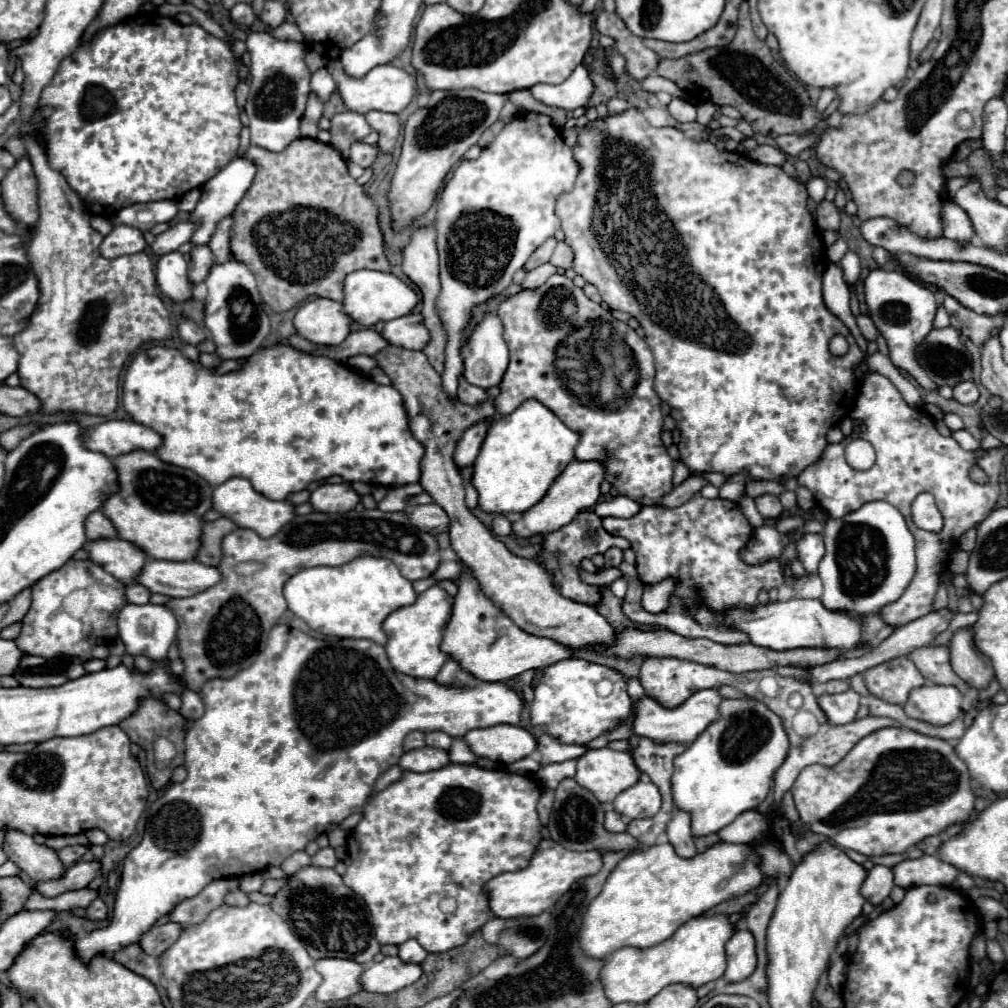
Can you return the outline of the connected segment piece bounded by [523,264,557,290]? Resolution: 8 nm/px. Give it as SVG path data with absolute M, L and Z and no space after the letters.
M541 264L541 266L537 266L535 270L527 272L527 278L525 278L525 282L523 282L523 288L529 288L529 290L539 288L539 286L545 284L547 278L553 276L553 274L557 274L557 268L555 268L553 264Z

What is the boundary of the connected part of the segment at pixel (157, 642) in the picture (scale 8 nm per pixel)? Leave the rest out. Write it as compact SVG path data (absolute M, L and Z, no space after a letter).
M125 604L119 612L117 626L119 626L119 638L123 640L127 652L131 656L145 654L149 660L163 660L177 634L177 618L173 616L173 612L165 606L155 606L155 604L143 604L143 606Z

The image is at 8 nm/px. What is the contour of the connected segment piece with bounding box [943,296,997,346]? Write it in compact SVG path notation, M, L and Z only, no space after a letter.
M953 296L943 298L943 308L951 316L951 326L977 346L981 346L991 336L991 330L997 326L997 318L987 314L975 314L973 310L961 306Z

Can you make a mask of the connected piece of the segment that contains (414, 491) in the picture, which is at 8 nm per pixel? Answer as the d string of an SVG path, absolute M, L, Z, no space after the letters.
M409 484L409 486L401 486L401 488L389 488L389 494L379 502L379 508L383 512L399 512L405 510L409 506L409 498L421 494L421 486L419 484Z

